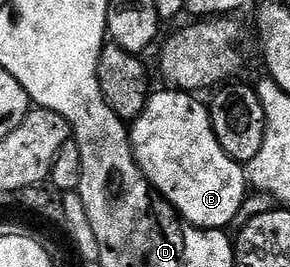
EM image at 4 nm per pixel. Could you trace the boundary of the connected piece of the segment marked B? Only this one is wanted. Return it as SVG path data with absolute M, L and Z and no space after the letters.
M156 90L148 98L143 112L130 124L131 151L135 155L135 164L151 182L152 188L179 212L180 219L195 226L192 228L208 231L230 228L249 192L244 164L233 161L229 153L221 149L221 141L217 141L213 133L211 112L204 100L202 103L199 97L186 91L166 90Z

